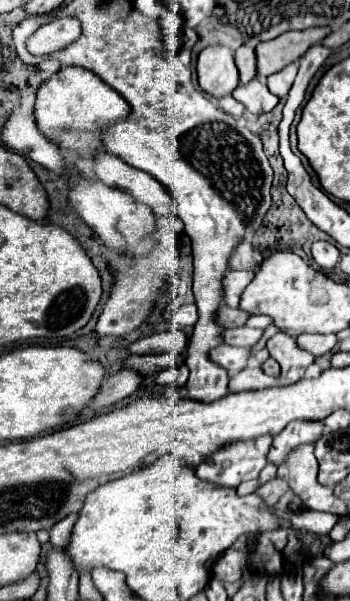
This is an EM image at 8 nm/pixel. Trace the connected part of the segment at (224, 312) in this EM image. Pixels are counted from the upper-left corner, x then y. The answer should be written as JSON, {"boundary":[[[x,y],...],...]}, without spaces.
{"boundary":[[[226,305],[220,307],[220,311],[216,313],[216,323],[224,329],[230,329],[230,327],[242,327],[244,321],[248,319],[248,313],[246,311],[240,311],[240,309],[230,309]]]}

